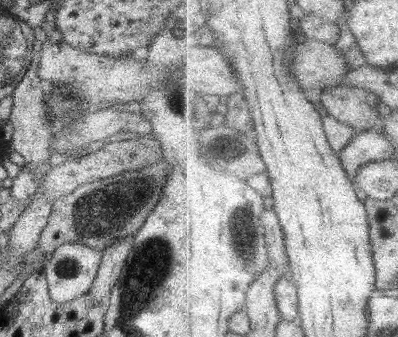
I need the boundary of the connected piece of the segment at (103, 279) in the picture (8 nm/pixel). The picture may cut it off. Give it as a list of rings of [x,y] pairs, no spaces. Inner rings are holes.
[[[130,234],[129,238],[123,238],[123,240],[115,242],[115,246],[108,246],[105,250],[102,250],[102,261],[89,291],[90,298],[101,301],[102,305],[106,304],[111,290],[118,281],[119,270],[125,264],[125,258],[129,256],[133,243],[134,234]]]

